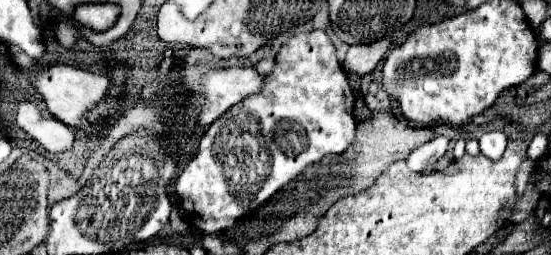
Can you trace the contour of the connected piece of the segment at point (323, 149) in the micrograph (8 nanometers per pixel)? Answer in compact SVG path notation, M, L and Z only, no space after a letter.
M313 30L293 36L279 50L277 64L267 76L261 94L245 98L219 116L203 134L195 158L177 176L175 190L181 198L185 220L205 234L223 232L247 214L247 210L255 210L255 206L263 204L277 190L295 180L307 164L319 162L323 156L343 152L355 138L353 104L355 96L327 32Z

